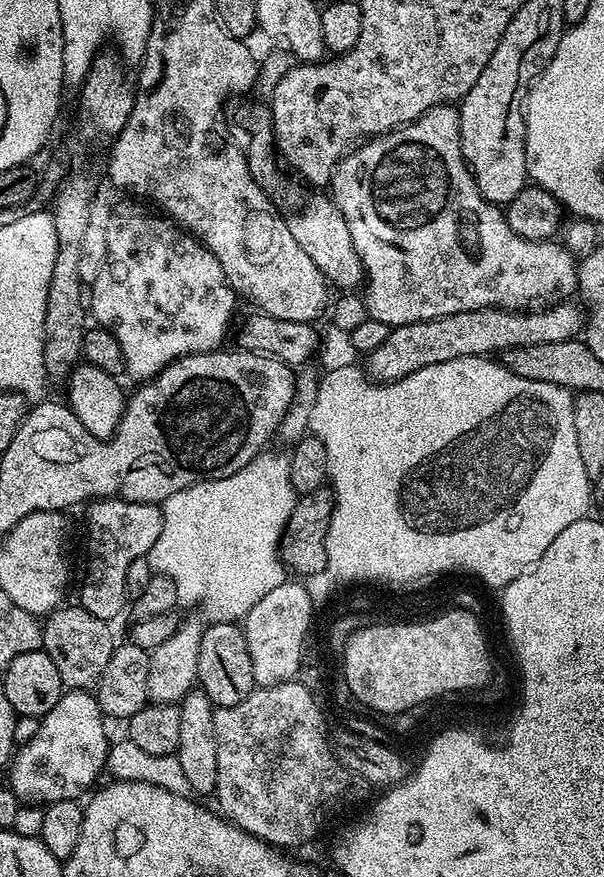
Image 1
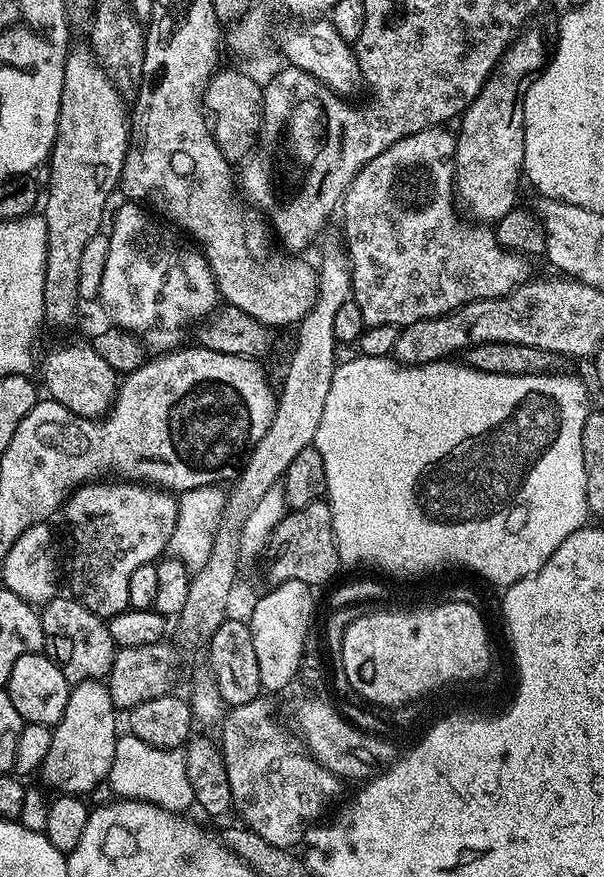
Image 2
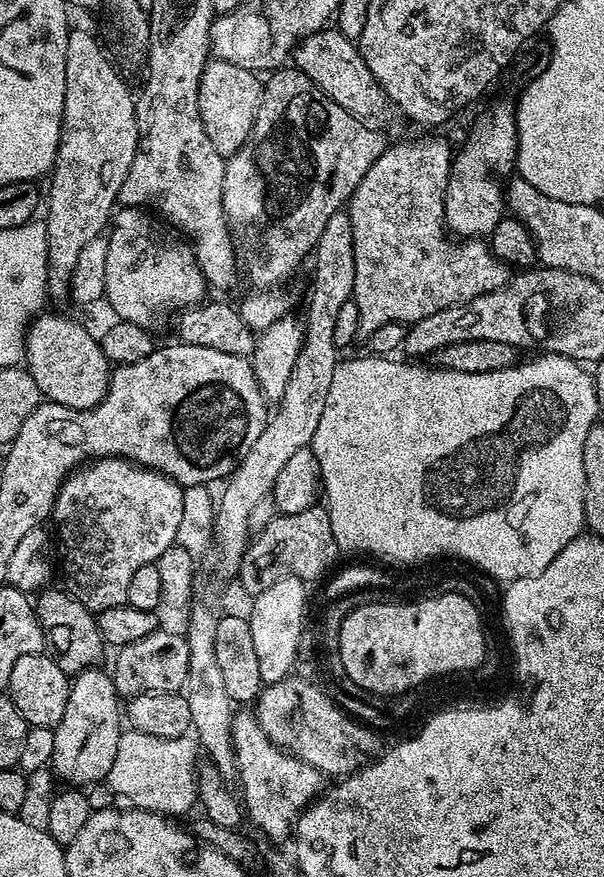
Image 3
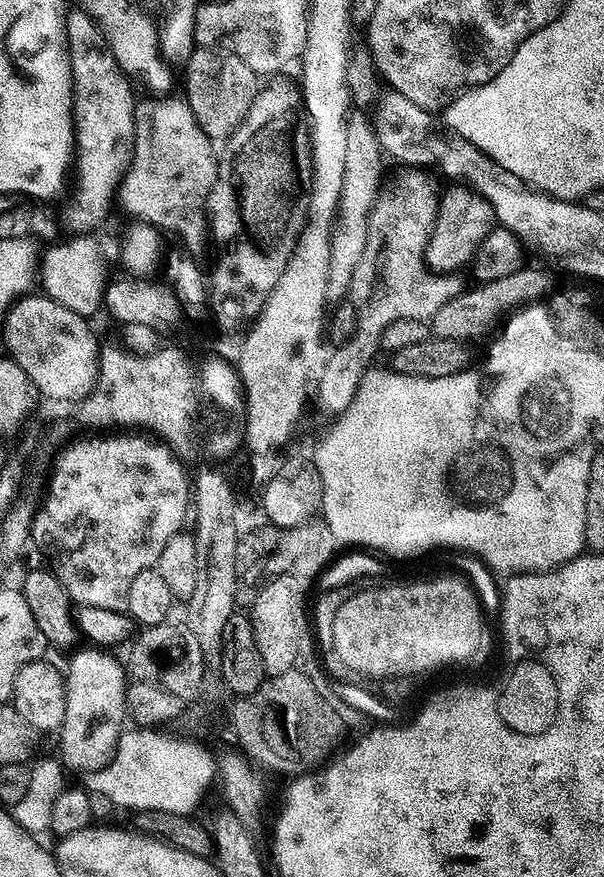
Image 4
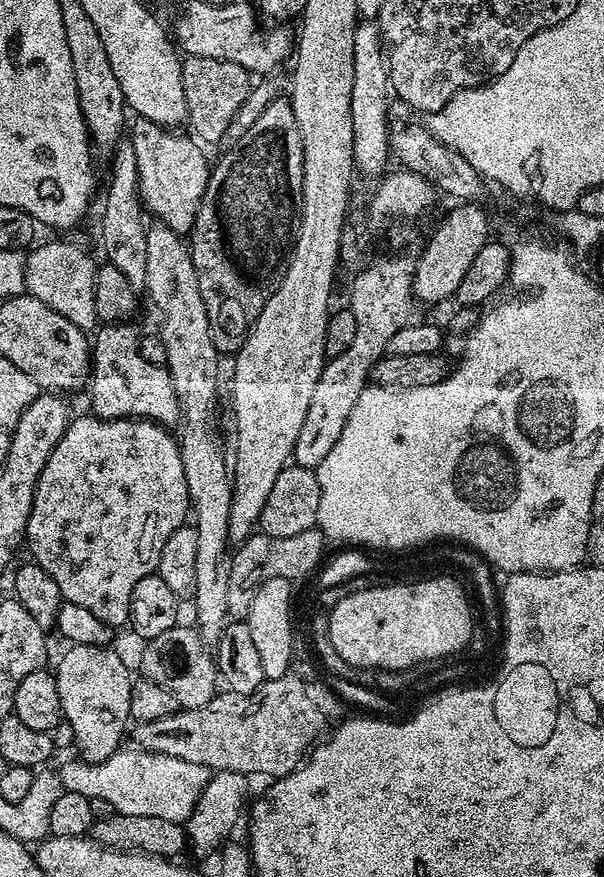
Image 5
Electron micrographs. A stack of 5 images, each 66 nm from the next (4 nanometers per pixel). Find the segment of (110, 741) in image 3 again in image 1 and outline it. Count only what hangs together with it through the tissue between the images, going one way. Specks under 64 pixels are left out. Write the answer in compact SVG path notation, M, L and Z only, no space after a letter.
M88 690L65 691L58 706L54 706L54 710L47 712L37 724L40 725L37 726L36 733L25 744L23 741L15 749L12 757L10 765L12 791L25 805L47 806L59 800L79 801L83 792L87 793L93 787L91 784L99 778L100 771L102 773L105 771L108 763L110 739L108 740L107 734L104 733L106 717L101 712L95 695Z

